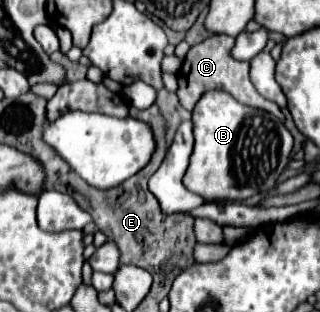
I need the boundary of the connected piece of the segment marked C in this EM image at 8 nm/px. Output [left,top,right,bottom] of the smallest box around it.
[177,36,285,122]

